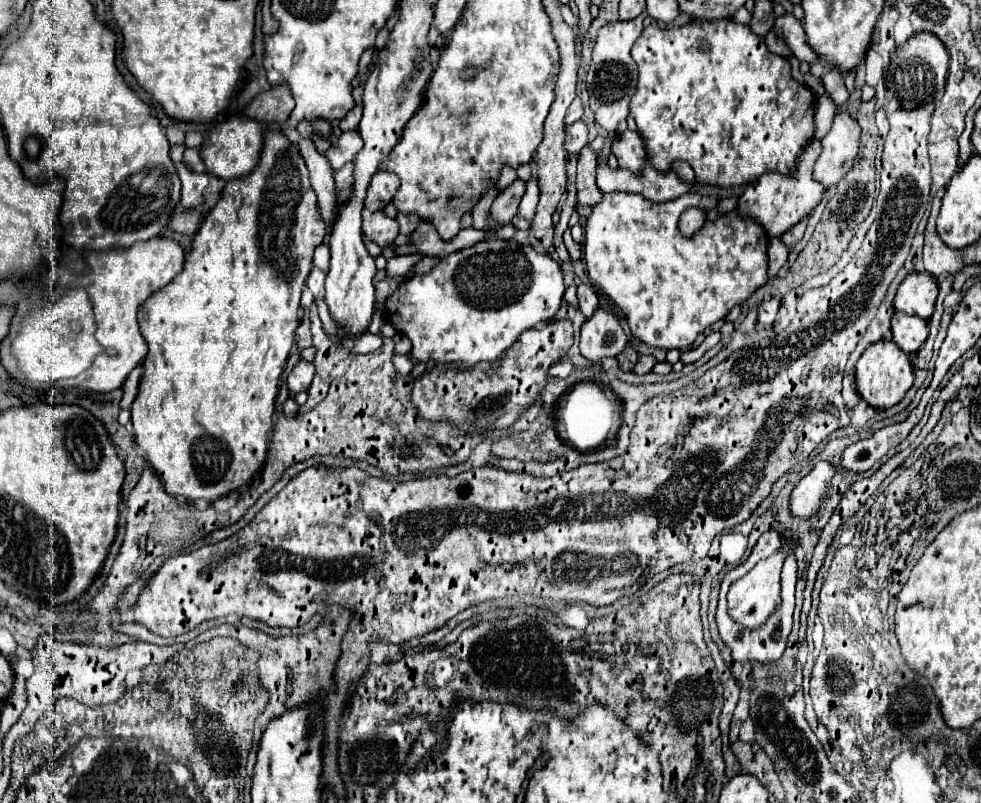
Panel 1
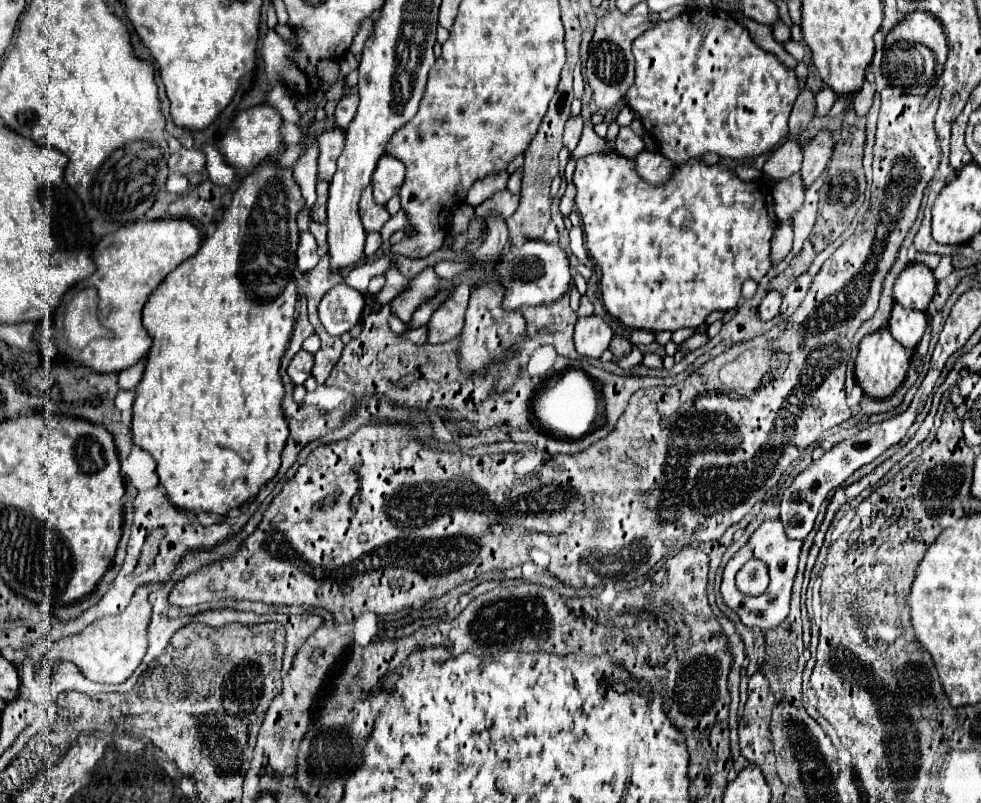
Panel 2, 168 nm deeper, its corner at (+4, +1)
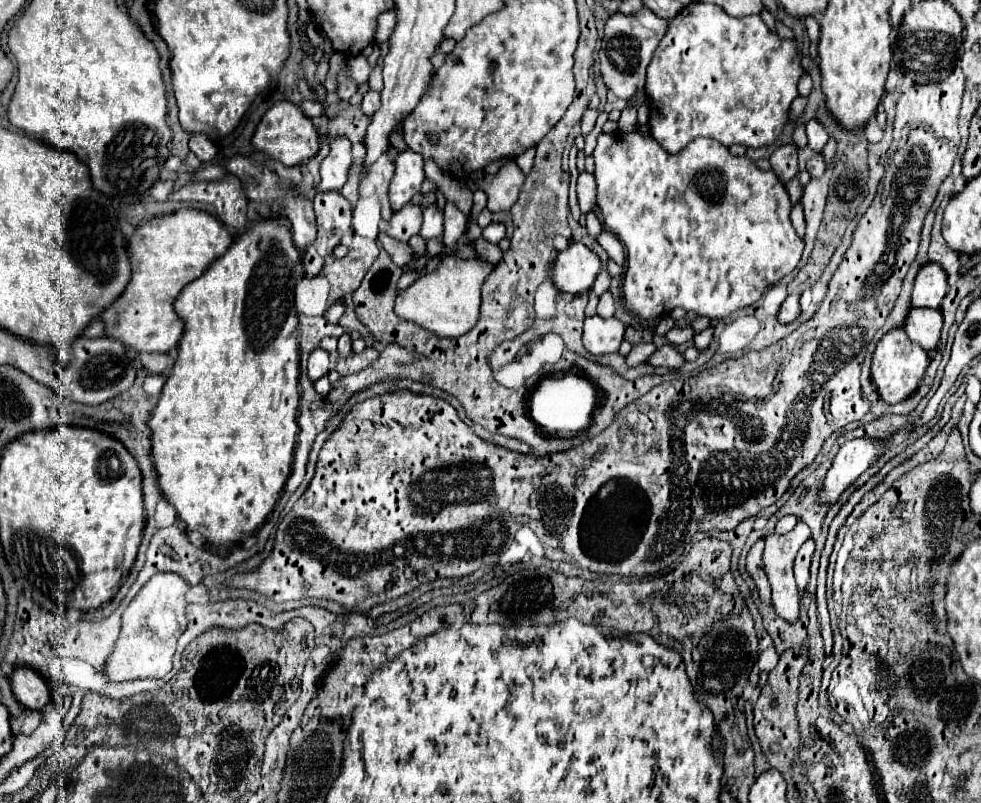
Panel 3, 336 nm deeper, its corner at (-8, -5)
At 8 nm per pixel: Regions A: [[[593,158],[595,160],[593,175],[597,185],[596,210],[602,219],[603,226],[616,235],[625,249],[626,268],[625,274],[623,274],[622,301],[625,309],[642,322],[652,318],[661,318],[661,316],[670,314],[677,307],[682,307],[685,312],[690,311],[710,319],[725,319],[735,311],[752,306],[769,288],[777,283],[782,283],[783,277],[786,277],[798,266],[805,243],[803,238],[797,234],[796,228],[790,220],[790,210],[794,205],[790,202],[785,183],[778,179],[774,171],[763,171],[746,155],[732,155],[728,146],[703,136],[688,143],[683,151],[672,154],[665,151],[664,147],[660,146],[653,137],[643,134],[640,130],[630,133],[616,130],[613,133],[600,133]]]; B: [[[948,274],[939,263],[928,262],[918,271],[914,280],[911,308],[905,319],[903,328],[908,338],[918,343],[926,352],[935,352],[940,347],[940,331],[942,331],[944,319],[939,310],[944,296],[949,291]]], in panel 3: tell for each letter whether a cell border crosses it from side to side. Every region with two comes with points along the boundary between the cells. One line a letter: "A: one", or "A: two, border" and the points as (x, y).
A: one
B: two, border (911, 308), (926, 306), (938, 309)

